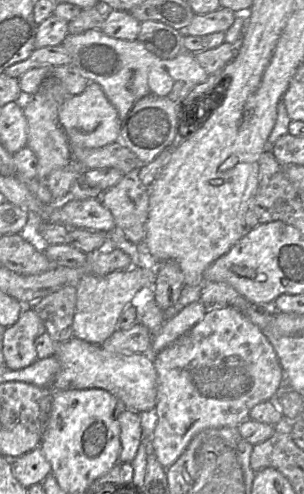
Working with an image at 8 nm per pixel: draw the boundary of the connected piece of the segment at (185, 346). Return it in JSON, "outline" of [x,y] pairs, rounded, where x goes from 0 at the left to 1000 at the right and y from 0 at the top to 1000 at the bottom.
{"outline":[[[681,621],[671,642],[641,656],[612,676],[576,692],[503,719],[503,737],[516,757],[516,804],[507,826],[507,870],[500,877],[503,915],[520,935],[553,947],[609,913],[628,891],[678,868],[783,864],[803,850],[819,846],[822,830],[845,818],[898,808],[914,787],[938,777],[934,755],[914,733],[905,709],[862,668],[836,658],[793,630],[766,621]]]}

